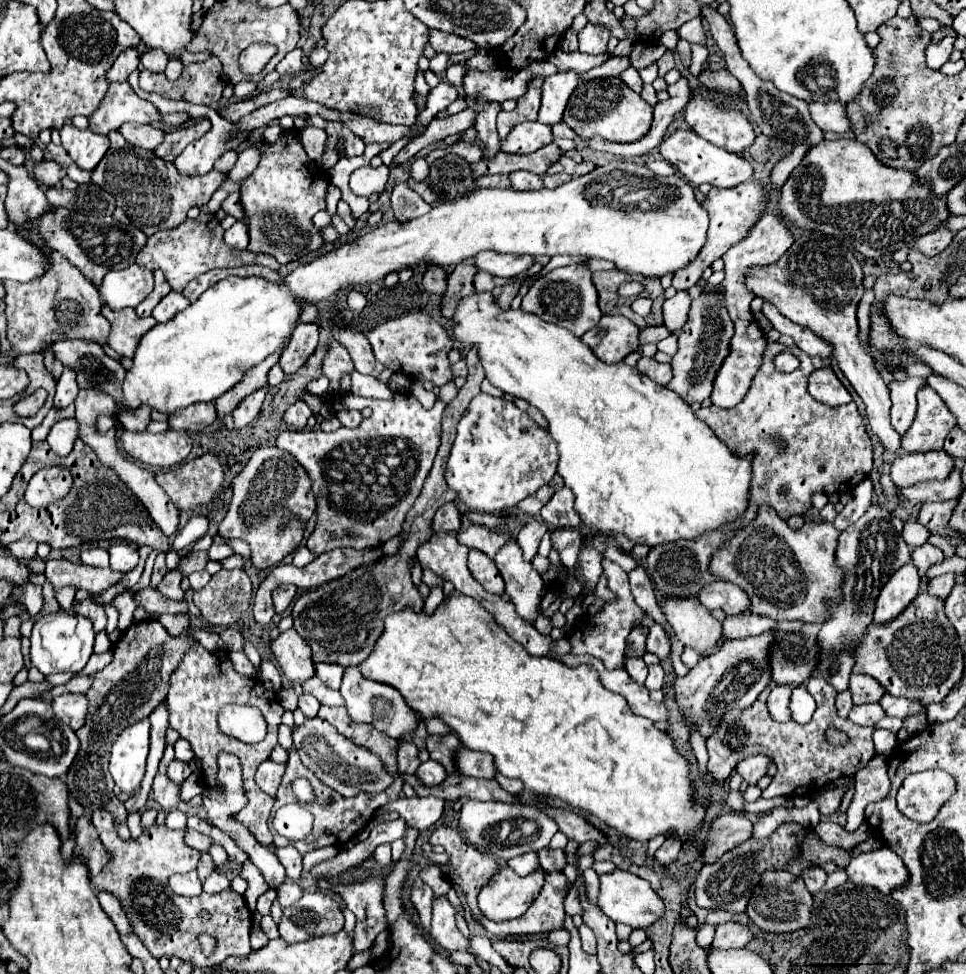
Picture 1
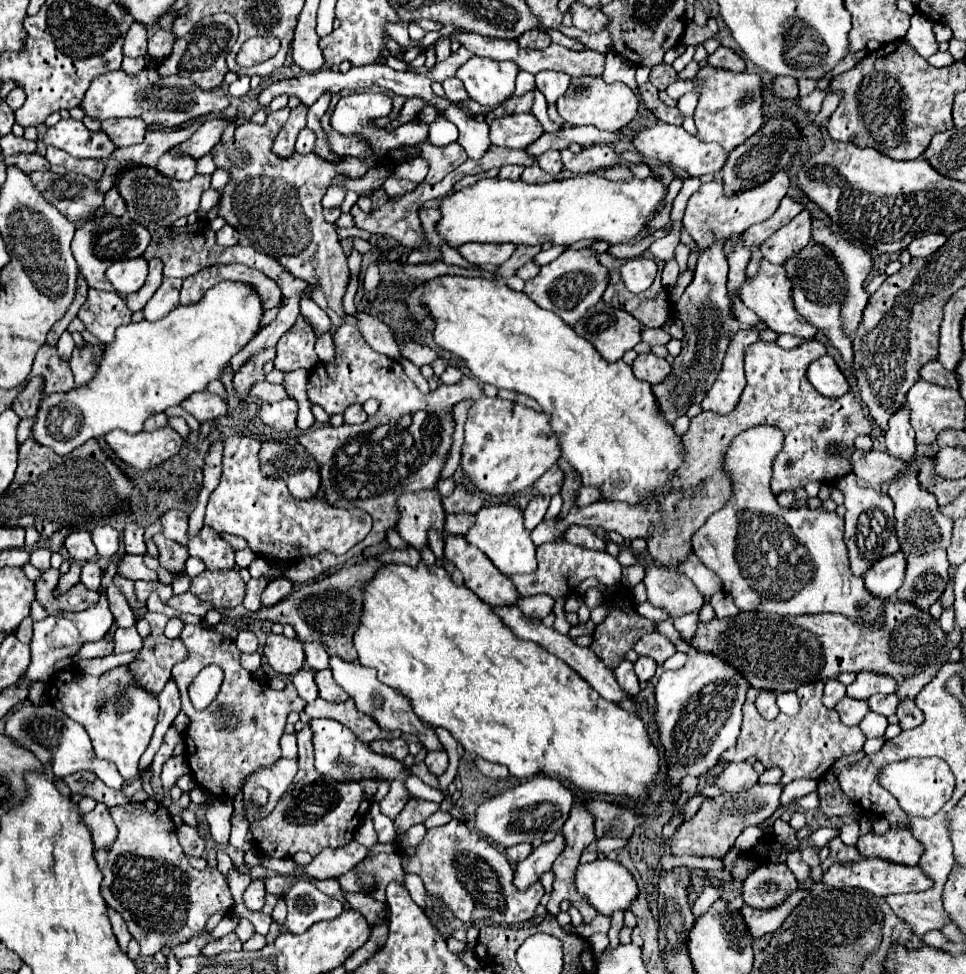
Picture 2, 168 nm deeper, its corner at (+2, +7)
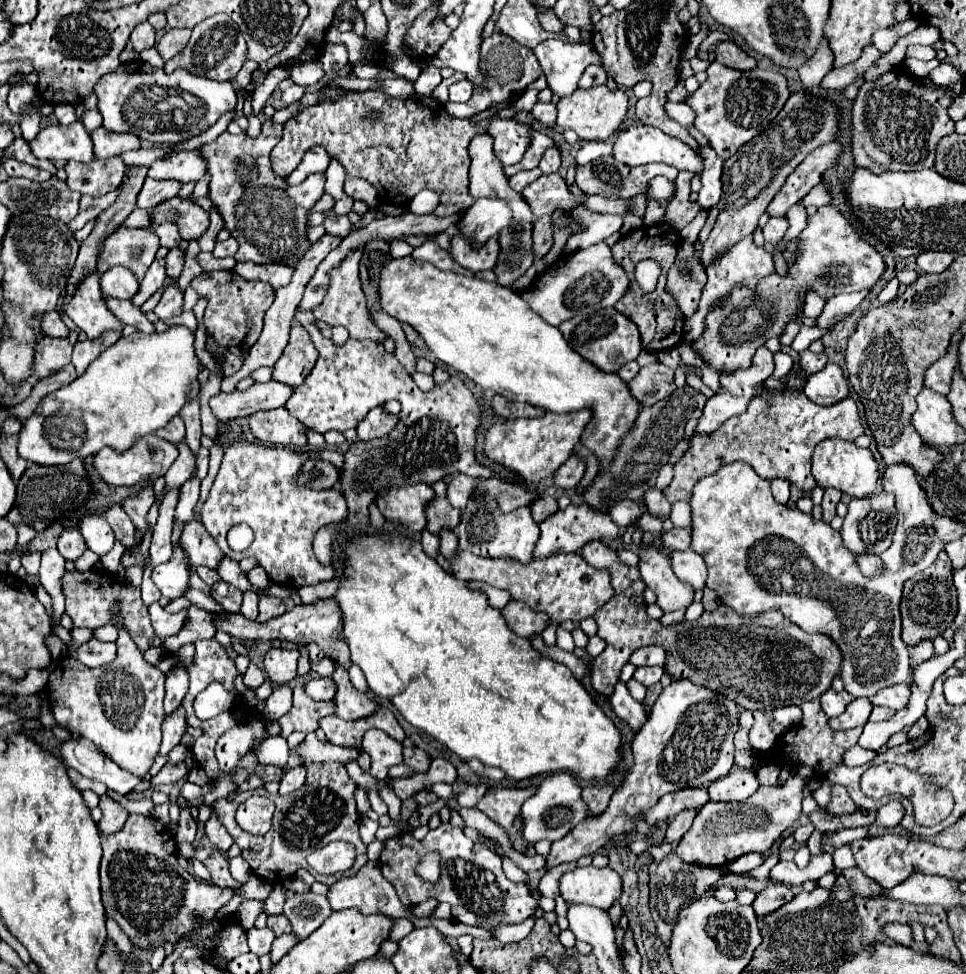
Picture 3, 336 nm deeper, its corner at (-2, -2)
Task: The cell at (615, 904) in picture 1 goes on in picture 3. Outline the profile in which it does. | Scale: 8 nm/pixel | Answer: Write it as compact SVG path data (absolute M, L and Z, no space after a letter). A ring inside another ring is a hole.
M576 867L574 871L568 871L560 877L560 895L568 905L584 903L610 909L610 905L620 895L620 877L616 871L606 867Z

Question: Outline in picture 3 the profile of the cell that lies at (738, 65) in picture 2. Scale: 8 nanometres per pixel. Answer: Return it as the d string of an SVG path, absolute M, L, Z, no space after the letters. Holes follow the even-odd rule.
M722 41L718 43L716 47L716 61L728 65L728 67L734 67L734 69L740 69L740 71L748 71L748 69L754 69L756 67L756 59L750 57L748 53L744 53L736 43L732 41Z

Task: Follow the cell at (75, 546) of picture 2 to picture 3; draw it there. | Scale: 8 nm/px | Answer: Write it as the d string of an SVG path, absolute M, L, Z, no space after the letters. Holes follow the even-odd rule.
M64 529L58 535L58 551L64 559L76 561L86 551L86 545L84 545L84 539L80 537L80 531L78 529Z

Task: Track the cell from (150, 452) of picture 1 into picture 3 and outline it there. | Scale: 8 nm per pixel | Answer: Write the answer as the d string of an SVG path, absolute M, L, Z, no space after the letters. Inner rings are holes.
M146 435L146 437L140 437L128 451L124 451L122 455L118 453L112 453L112 449L104 447L102 451L98 451L94 455L94 463L92 467L98 471L100 479L108 485L114 485L114 487L132 487L132 485L138 485L142 481L154 481L158 477L164 477L166 471L170 469L172 461L178 457L178 449L176 445L172 445L170 441L164 441L156 435Z

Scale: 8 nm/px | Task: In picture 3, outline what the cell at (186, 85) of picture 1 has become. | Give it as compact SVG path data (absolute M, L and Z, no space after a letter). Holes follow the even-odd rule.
M218 13L218 15L212 15L204 21L200 21L192 29L190 43L186 45L186 49L182 53L172 57L164 65L164 71L172 73L176 69L188 69L190 73L196 73L196 75L202 75L202 77L208 77L214 81L232 81L248 59L246 51L248 51L246 41L244 41L240 29L236 29L236 23L228 15Z

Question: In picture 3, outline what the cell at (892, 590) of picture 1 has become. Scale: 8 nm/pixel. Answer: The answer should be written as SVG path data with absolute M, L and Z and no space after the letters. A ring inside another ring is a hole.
M870 553L854 555L854 559L856 559L856 565L860 567L860 571L862 571L864 575L872 575L872 573L876 573L876 571L880 569L880 565L882 565L880 557L878 557L878 555L870 555Z

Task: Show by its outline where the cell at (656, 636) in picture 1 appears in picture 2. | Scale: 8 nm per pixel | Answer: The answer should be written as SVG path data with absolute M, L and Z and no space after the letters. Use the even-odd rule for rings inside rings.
M650 632L646 636L642 636L636 646L634 646L634 652L638 652L640 656L650 656L654 658L658 664L662 664L666 658L670 658L676 648L670 640L666 640L662 634L658 632Z

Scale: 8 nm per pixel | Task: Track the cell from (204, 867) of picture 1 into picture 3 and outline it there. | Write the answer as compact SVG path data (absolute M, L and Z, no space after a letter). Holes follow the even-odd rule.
M180 807L180 817L178 817L178 833L176 841L188 841L192 843L196 837L196 821L190 815L188 807Z

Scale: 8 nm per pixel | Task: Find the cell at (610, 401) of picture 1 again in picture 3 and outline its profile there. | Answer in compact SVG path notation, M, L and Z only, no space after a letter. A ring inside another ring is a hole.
M402 257L388 259L382 265L378 295L382 311L386 311L400 323L408 323L414 331L418 331L418 335L424 339L436 359L456 369L458 373L464 373L482 389L492 389L506 399L524 401L554 413L570 413L578 411L580 407L592 409L594 415L584 429L582 443L598 455L600 469L608 467L608 461L616 455L616 449L620 447L620 439L634 425L640 405L616 373L600 373L594 365L588 365L588 361L576 355L576 351L564 341L560 329L546 325L546 321L542 321L532 309L526 307L526 301L516 291L512 291L510 287L482 281L478 277L464 277L454 271L440 271L434 265L414 257Z

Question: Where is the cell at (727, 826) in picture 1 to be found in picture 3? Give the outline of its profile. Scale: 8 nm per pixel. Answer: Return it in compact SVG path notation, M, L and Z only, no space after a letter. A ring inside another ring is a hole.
M804 771L790 773L782 787L760 787L746 801L714 803L708 801L696 815L690 831L676 847L678 857L684 863L696 863L704 867L726 867L730 861L746 853L766 853L772 843L798 819L802 813L802 789L806 785Z

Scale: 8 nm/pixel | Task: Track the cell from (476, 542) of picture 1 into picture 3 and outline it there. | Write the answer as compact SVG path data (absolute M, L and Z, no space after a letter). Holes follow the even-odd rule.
M434 497L428 505L426 505L426 529L434 535L440 533L440 529L456 529L456 525L460 523L460 509L452 507L448 503L446 497Z

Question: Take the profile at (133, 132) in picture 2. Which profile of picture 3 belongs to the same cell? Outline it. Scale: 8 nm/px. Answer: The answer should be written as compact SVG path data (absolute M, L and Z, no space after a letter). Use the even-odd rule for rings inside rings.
M104 127L90 133L94 143L96 159L108 159L114 155L122 155L124 151L140 149L140 139L132 137L132 133L112 133Z

